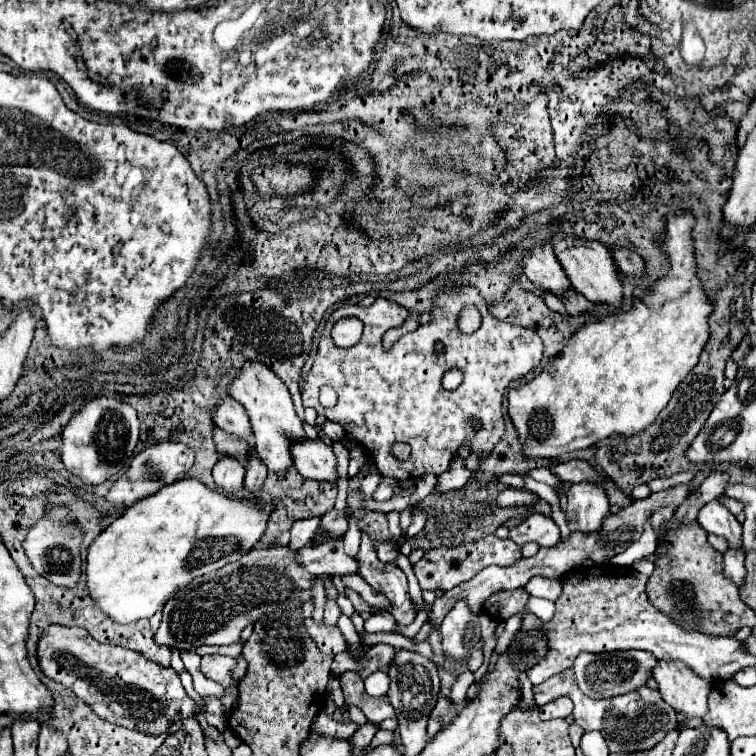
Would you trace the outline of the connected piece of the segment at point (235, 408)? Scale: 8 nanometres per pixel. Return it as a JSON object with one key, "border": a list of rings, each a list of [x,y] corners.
{"border":[[[232,396],[220,398],[220,402],[214,406],[212,420],[224,432],[236,434],[236,436],[240,436],[244,440],[248,440],[250,434],[252,434],[250,420],[246,418],[246,410],[242,410],[242,406]]]}

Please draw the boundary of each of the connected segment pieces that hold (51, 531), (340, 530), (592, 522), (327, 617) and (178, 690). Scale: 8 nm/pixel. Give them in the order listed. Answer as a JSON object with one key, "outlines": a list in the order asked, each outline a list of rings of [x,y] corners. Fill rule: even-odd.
{"outlines":[[[[48,504],[48,512],[46,516],[42,516],[34,528],[30,528],[30,532],[26,534],[26,540],[22,540],[22,548],[26,548],[26,556],[30,558],[32,568],[36,568],[38,574],[46,576],[52,584],[70,590],[78,584],[80,580],[80,566],[82,566],[82,558],[80,558],[80,544],[82,544],[82,534],[84,530],[80,530],[78,526],[74,528],[72,520],[76,522],[76,514],[60,504]],[[60,534],[66,538],[64,544],[60,546]]],[[[330,510],[328,514],[324,514],[320,526],[332,534],[328,540],[336,540],[336,538],[340,538],[340,534],[344,534],[348,530],[346,516],[342,512],[338,512],[338,510]]],[[[572,484],[568,490],[566,520],[570,530],[596,532],[610,512],[606,492],[598,484]]],[[[326,600],[326,606],[324,606],[324,622],[326,624],[336,624],[338,622],[338,616],[340,616],[340,606],[334,600]]],[[[50,624],[38,640],[38,662],[50,680],[74,690],[102,720],[130,730],[158,736],[174,722],[200,713],[199,707],[184,692],[180,674],[174,668],[164,668],[122,646],[100,644],[84,628]]]]}

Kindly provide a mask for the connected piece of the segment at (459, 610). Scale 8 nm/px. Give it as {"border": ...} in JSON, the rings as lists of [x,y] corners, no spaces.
{"border":[[[458,600],[458,604],[454,604],[454,608],[442,620],[440,634],[446,658],[466,658],[472,644],[480,642],[478,614],[470,612],[470,606],[464,600]]]}

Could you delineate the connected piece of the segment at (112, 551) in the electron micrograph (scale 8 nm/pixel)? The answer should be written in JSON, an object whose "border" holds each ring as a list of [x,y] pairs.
{"border":[[[192,478],[162,486],[162,492],[138,500],[94,540],[86,560],[86,586],[96,606],[116,622],[150,618],[194,578],[250,552],[260,542],[272,510],[274,502],[212,490]]]}

